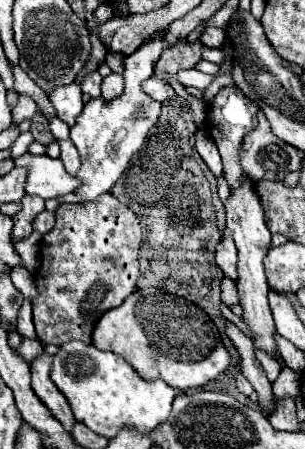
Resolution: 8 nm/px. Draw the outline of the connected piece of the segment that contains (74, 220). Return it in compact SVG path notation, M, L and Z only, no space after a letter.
M112 194L100 196L92 204L60 204L54 228L44 234L40 244L40 268L34 274L38 296L34 300L34 326L42 344L64 344L68 340L92 342L92 330L104 312L120 306L134 290L140 278L138 252L142 246L142 226L136 214L118 202Z

